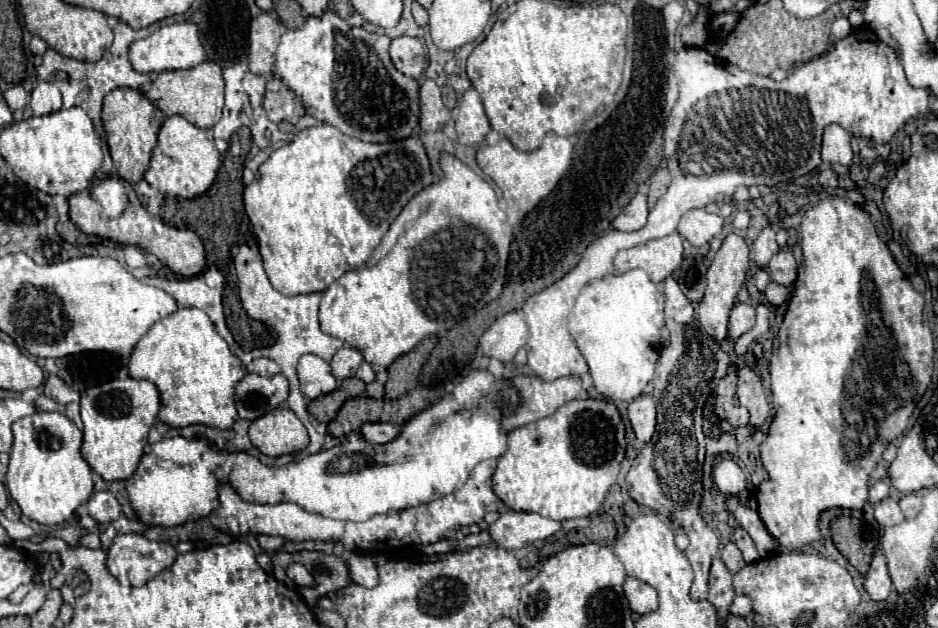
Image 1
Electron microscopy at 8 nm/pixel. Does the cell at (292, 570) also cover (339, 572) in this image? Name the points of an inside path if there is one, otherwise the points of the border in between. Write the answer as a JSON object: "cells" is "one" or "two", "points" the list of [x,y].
{"cells":"two","points":[[286,570],[289,565],[300,563],[314,576],[316,585]]}

